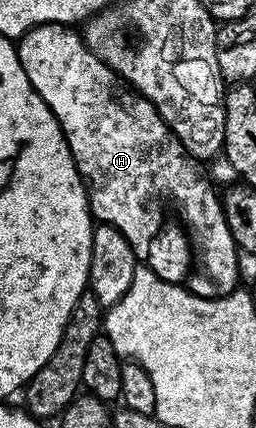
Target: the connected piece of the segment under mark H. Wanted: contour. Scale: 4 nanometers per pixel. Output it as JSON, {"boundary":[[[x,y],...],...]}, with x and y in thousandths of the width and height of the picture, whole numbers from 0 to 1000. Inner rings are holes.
{"boundary":[[[191,51],[168,61],[133,61],[125,68],[105,70],[82,89],[66,91],[63,105],[70,110],[70,129],[78,131],[78,150],[125,196],[125,206],[141,206],[141,215],[172,234],[172,243],[188,243],[188,252],[219,271],[219,280],[250,308],[258,334],[281,355],[281,374],[320,407],[320,421],[336,430],[355,507],[402,526],[453,530],[500,565],[516,570],[543,610],[570,612],[570,605],[586,607],[578,612],[582,629],[598,631],[602,640],[625,645],[645,659],[715,666],[730,678],[781,689],[789,696],[871,696],[922,678],[938,664],[938,589],[879,516],[871,474],[855,451],[844,453],[840,444],[848,446],[848,442],[832,423],[809,411],[793,381],[777,371],[750,367],[746,360],[727,357],[723,346],[711,341],[711,329],[664,306],[664,292],[633,278],[617,255],[582,234],[559,229],[551,220],[469,196],[469,185],[445,171],[445,164],[395,145],[336,110],[336,98],[324,93],[316,77],[270,58],[234,51]]]}

